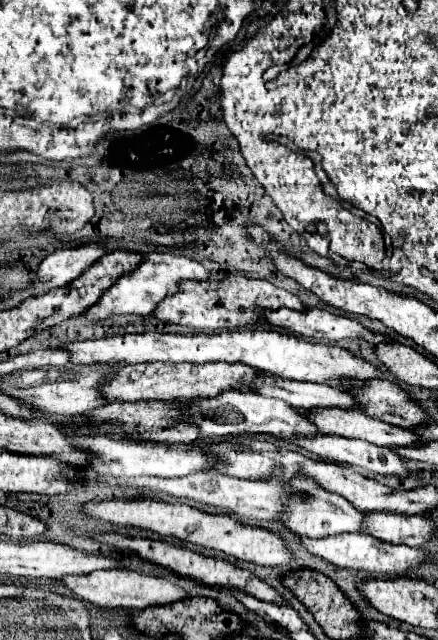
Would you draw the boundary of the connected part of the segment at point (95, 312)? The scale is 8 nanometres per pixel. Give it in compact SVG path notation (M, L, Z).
M170 252L146 254L144 260L140 262L140 266L134 272L124 274L112 286L112 290L104 292L104 296L92 308L88 308L86 314L92 320L104 320L114 314L142 314L142 316L152 314L152 310L158 306L158 302L164 300L168 294L176 294L178 286L184 280L198 280L198 282L210 280L210 272L204 270L202 262L196 262L186 256L178 256L178 254L170 254Z

